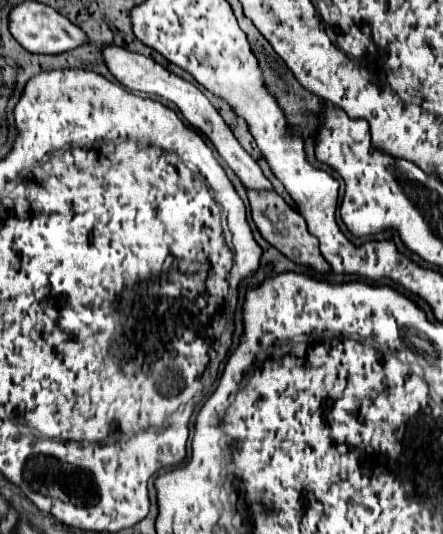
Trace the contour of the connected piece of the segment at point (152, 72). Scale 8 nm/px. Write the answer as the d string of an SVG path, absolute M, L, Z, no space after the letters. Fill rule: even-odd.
M107 44L101 48L101 60L103 64L109 68L109 72L129 90L133 92L145 92L145 94L155 94L171 104L177 106L177 110L183 114L183 118L197 130L201 130L215 146L215 150L219 152L219 156L229 164L229 168L239 176L239 180L243 182L243 186L253 188L253 190L265 190L271 188L271 182L263 176L261 168L257 166L257 162L239 146L237 138L233 136L231 128L225 124L225 120L219 116L219 112L211 106L211 102L207 100L207 96L191 82L179 78L177 74L165 70L161 64L157 64L153 58L129 52L127 48L119 48L115 44Z

